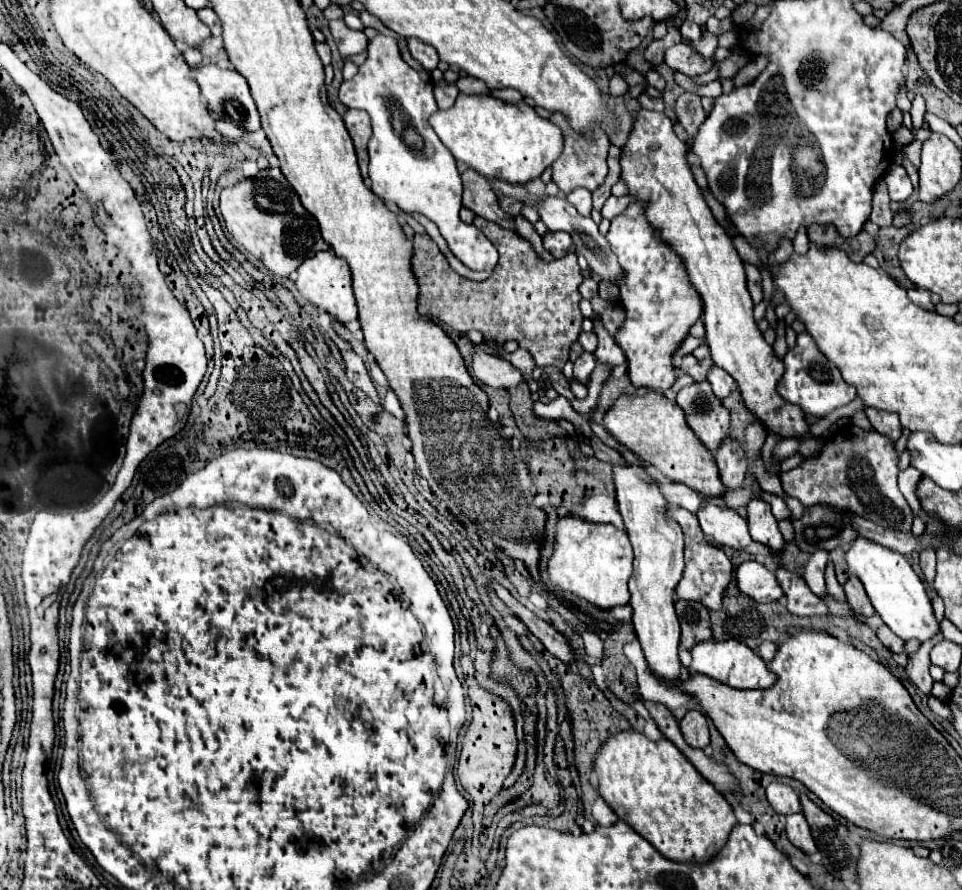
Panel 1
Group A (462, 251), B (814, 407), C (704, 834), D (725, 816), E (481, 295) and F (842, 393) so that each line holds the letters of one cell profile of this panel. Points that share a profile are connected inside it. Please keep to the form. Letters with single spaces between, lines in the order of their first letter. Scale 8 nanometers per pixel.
A
B F
C D
E

